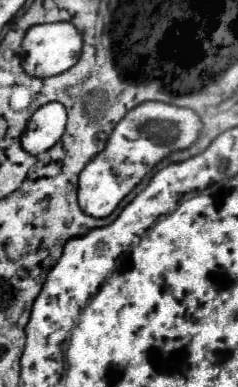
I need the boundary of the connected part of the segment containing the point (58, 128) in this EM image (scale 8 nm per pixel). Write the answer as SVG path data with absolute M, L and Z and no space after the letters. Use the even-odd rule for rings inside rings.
M48 102L40 106L32 114L28 128L24 130L24 136L20 140L22 148L32 156L40 156L60 140L60 136L64 134L64 126L66 108L60 102Z

